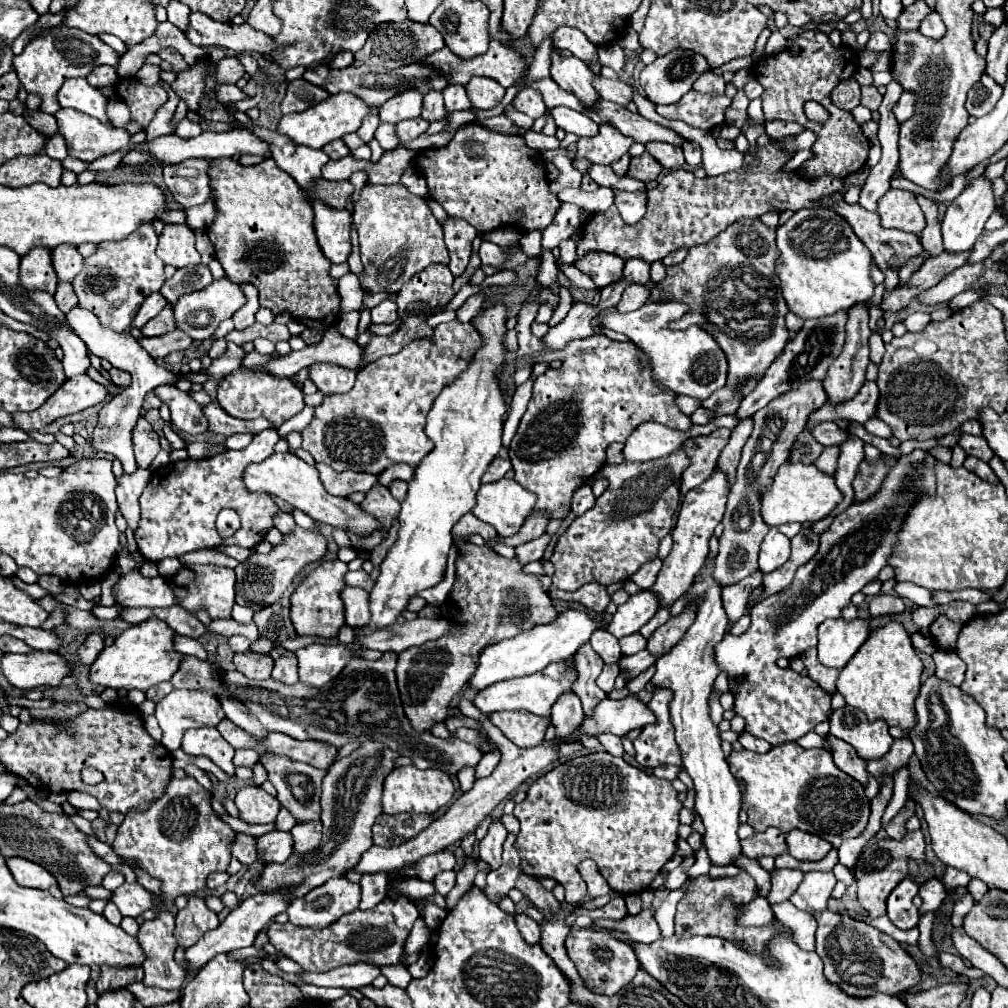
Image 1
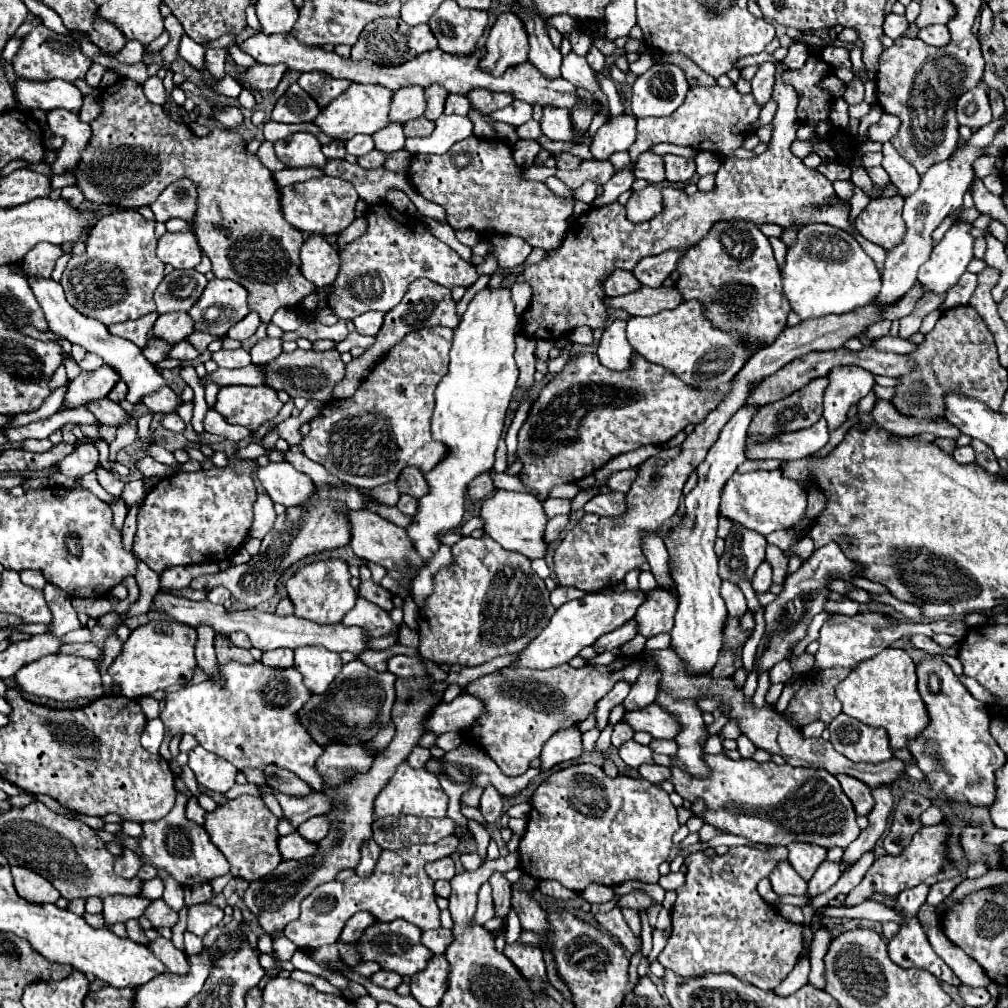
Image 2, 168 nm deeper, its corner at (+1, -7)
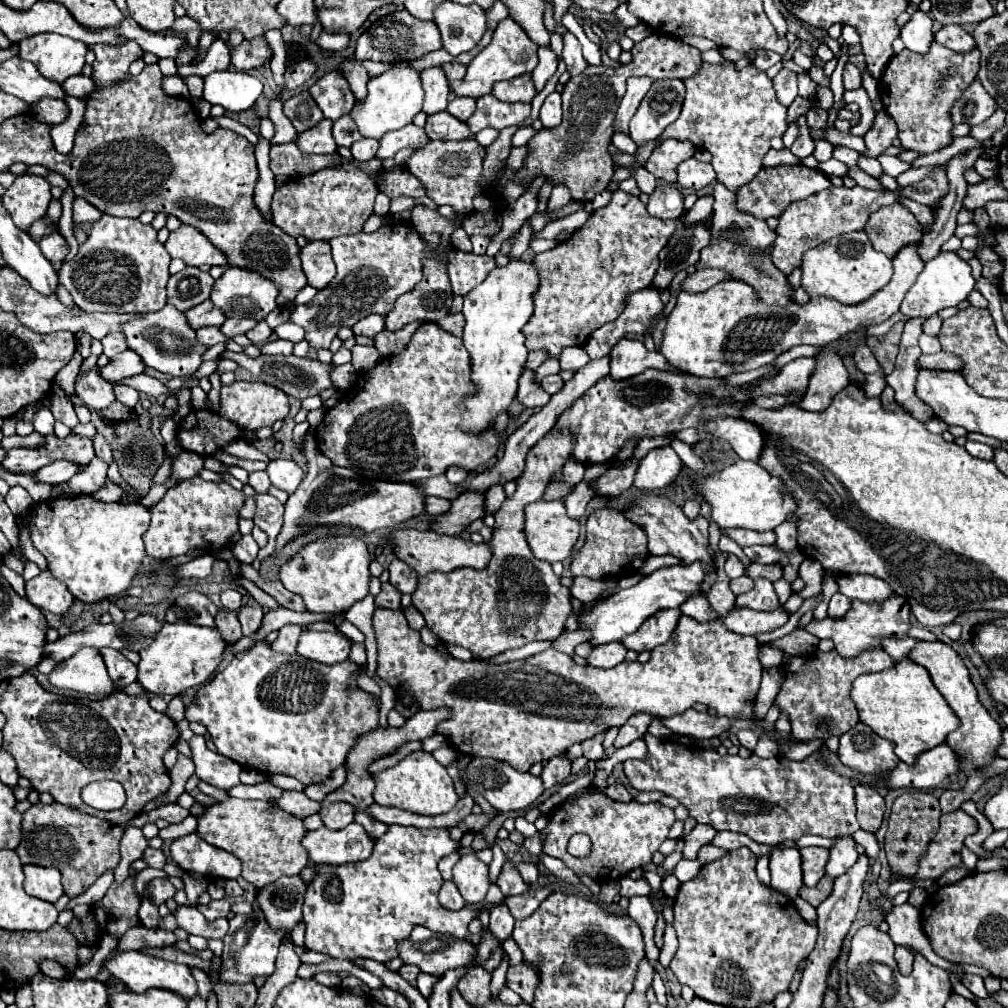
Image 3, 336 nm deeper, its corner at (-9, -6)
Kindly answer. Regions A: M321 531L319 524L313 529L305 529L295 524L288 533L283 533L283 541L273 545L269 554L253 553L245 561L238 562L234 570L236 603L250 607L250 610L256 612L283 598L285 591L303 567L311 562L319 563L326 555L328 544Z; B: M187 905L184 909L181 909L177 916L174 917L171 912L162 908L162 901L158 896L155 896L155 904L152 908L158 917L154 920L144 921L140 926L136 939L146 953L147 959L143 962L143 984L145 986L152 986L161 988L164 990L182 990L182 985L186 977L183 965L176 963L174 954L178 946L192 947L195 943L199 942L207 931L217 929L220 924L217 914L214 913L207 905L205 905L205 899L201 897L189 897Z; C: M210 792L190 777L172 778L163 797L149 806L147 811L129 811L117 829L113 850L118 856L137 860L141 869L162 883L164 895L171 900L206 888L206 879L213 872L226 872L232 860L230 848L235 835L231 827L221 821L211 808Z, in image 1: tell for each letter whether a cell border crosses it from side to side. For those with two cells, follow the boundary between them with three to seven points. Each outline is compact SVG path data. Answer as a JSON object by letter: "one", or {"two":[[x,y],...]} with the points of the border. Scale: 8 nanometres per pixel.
{"A":"one","B":{"two":[[176,917],[173,933],[178,945]]},"C":"one"}

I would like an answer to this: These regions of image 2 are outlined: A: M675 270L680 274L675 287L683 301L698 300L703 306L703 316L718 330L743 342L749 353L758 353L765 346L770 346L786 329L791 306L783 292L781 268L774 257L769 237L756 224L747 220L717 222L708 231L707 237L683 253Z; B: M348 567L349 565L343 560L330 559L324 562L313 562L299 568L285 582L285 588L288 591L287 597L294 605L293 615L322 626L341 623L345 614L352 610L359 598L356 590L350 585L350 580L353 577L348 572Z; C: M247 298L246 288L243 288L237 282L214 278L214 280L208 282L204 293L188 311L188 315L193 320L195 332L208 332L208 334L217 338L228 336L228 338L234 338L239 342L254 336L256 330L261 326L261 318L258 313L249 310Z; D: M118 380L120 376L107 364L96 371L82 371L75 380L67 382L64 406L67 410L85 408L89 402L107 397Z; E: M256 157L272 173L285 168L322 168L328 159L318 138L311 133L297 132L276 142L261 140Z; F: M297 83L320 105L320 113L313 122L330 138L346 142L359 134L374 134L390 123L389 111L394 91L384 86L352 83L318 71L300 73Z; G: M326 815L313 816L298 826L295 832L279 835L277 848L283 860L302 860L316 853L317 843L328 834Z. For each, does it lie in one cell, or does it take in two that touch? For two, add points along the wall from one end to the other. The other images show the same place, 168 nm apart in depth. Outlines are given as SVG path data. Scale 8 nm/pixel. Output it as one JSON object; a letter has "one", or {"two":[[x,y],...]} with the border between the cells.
{"A":"one","B":"one","C":{"two":[[251,311],[233,324],[225,335]]},"D":"one","E":{"two":[[273,142],[275,156],[286,167]]},"F":{"two":[[352,84],[336,97],[321,108]]},"G":{"two":[[296,829],[304,838],[316,843]]}}

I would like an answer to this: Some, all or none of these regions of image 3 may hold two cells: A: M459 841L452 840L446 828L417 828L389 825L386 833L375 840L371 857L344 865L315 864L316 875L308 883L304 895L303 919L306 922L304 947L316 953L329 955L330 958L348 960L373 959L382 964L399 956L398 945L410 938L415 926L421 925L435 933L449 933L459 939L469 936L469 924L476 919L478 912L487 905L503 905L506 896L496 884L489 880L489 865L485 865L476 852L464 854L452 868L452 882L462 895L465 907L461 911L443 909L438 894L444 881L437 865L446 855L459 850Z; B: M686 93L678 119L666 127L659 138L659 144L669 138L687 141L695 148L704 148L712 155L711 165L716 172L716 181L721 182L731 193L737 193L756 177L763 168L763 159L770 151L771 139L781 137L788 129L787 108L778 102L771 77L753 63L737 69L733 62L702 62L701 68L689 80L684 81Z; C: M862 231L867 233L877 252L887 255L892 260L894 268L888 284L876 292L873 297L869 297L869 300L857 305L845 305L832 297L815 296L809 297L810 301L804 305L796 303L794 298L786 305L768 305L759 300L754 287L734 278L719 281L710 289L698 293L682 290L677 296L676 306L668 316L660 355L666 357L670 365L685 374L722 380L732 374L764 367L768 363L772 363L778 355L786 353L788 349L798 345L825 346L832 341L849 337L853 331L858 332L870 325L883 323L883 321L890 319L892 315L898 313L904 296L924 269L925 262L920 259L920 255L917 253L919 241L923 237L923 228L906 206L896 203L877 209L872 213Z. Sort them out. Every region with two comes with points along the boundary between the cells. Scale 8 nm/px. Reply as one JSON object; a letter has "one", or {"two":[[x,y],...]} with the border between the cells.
{"A":{"two":[[491,884],[484,898],[479,903],[467,904]]},"B":"one","C":{"two":[[918,242],[915,241],[904,246],[893,257],[893,260]]}}

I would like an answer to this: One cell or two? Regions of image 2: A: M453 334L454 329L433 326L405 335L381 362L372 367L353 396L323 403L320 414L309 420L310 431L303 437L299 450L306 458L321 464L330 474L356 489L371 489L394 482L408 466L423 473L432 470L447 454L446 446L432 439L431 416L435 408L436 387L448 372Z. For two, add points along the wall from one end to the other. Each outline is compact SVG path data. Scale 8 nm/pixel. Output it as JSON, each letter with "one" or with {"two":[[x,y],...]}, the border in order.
{"A":"one"}

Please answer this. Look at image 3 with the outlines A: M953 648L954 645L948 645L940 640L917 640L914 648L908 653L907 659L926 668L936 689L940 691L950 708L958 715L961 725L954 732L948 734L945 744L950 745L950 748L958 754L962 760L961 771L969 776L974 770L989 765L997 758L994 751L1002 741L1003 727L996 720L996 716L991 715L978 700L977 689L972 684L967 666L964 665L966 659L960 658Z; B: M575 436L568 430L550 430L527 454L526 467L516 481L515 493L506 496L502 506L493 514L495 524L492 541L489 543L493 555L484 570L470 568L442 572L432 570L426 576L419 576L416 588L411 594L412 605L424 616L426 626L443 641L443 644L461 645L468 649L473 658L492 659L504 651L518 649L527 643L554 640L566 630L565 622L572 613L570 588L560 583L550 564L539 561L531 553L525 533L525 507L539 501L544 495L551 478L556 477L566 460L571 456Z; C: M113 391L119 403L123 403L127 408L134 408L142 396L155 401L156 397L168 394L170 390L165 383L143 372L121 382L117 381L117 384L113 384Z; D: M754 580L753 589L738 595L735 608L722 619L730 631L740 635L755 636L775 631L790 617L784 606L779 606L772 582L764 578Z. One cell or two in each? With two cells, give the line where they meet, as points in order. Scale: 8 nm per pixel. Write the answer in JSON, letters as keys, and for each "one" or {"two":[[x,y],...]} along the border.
{"A":"one","B":"one","C":{"two":[[117,384],[123,383],[131,386],[142,395]]},"D":{"two":[[778,605],[770,611],[757,611],[746,607],[735,608]]}}

